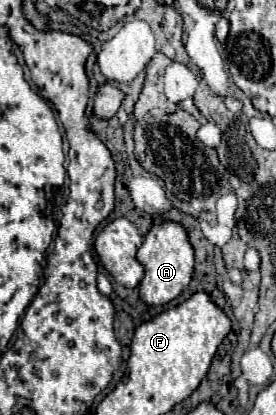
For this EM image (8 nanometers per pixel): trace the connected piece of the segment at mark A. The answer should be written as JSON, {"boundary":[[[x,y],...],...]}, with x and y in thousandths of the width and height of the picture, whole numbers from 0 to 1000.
{"boundary":[[[591,530],[576,540],[554,540],[533,569],[518,573],[518,588],[496,607],[496,627],[525,641],[525,670],[511,675],[504,689],[518,728],[576,737],[641,718],[699,665],[699,593],[685,583],[670,545],[627,530]]]}

